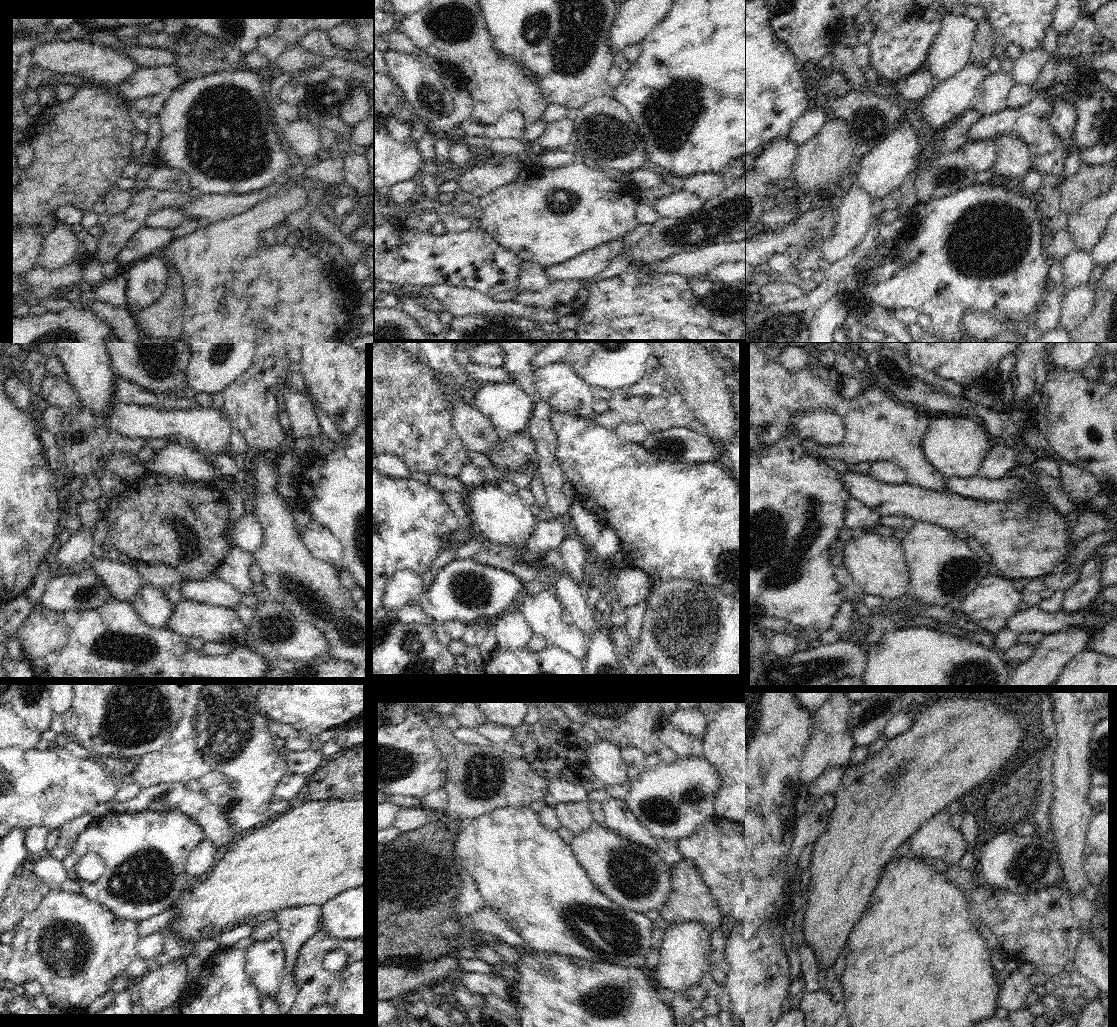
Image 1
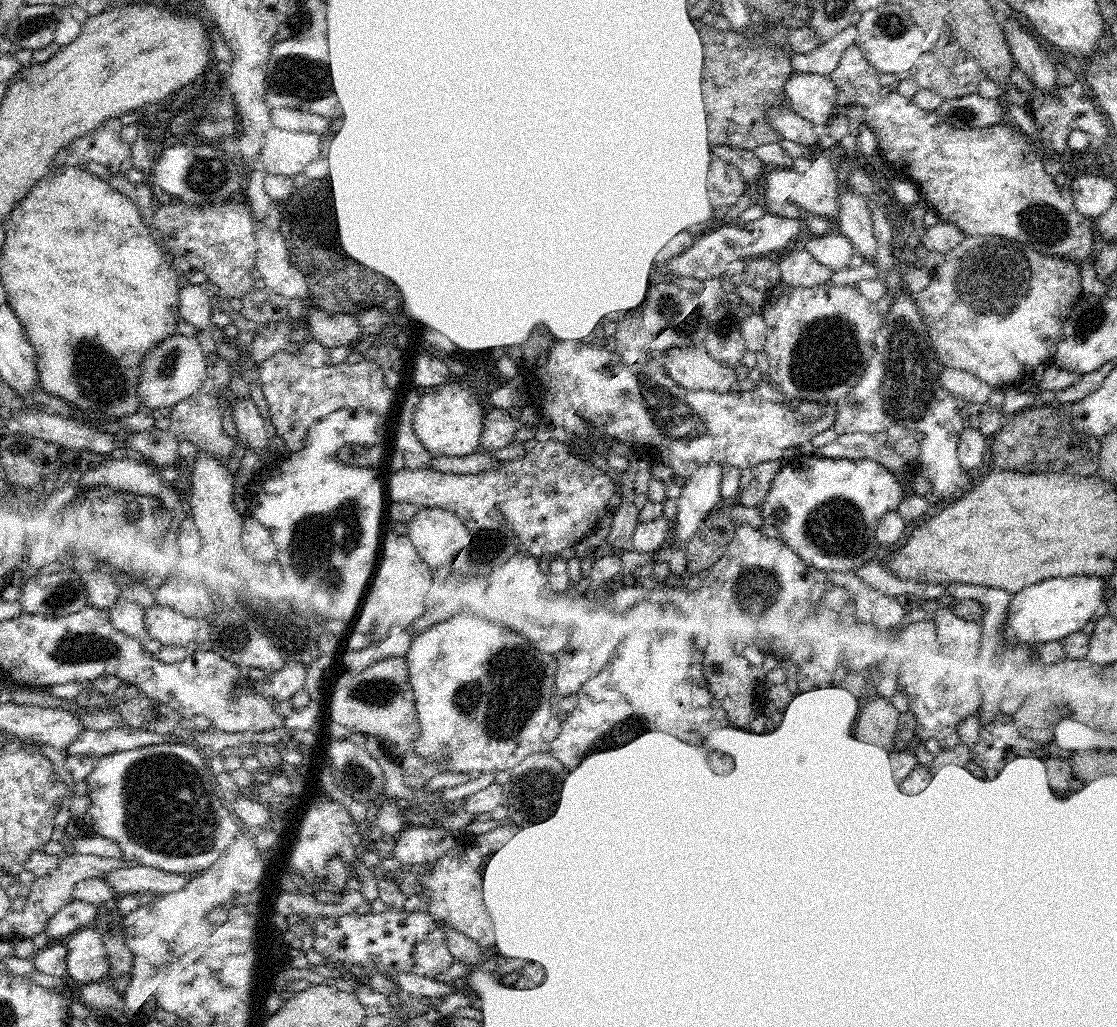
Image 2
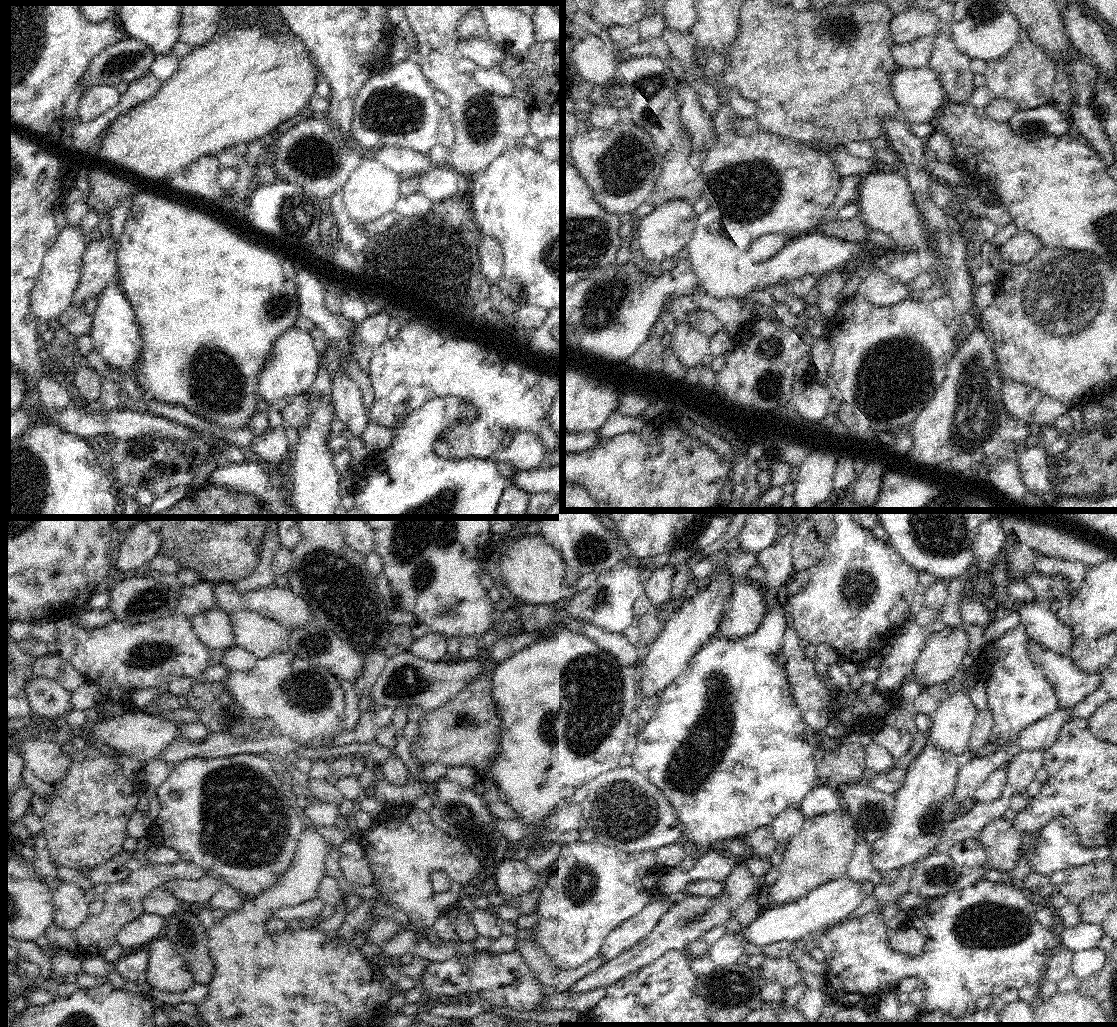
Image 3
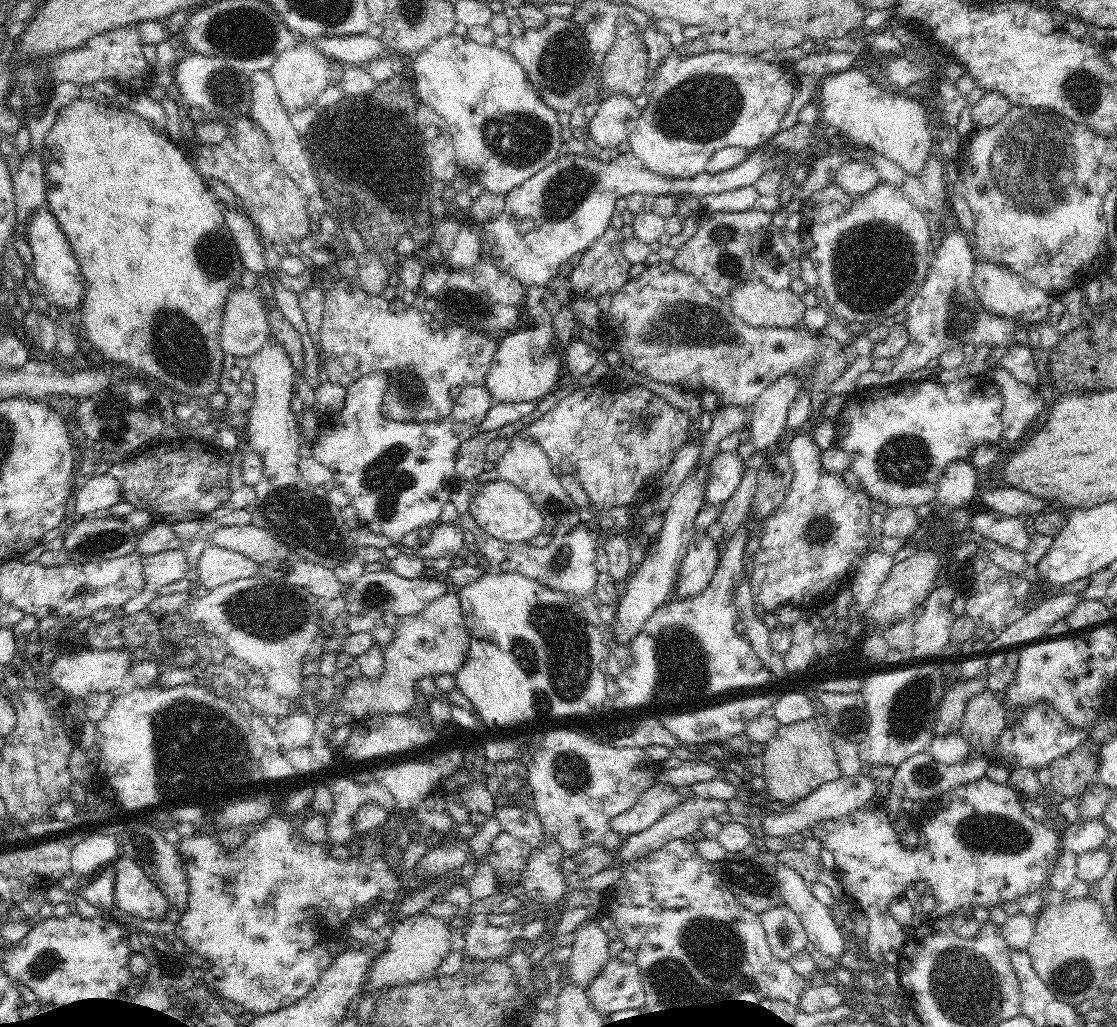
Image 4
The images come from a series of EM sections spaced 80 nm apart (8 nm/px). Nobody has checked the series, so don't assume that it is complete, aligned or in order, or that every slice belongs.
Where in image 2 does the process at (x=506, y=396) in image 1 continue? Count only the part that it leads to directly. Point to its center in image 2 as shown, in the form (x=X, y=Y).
(x=815, y=97)

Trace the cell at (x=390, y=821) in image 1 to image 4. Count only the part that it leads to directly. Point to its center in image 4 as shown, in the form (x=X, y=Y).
(x=298, y=75)

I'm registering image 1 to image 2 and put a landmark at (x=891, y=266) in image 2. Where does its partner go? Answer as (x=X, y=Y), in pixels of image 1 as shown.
(x=593, y=620)

